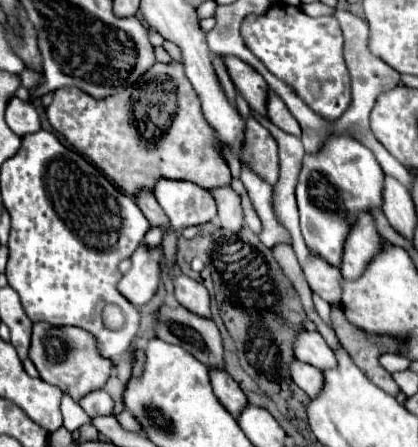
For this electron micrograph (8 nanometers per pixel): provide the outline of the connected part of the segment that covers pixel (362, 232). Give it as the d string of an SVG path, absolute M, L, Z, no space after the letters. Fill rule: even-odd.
M361 211L355 217L357 221L349 229L349 235L343 245L343 255L341 255L341 265L339 271L343 277L357 279L361 271L365 271L365 263L375 255L375 251L381 251L385 245L385 239L377 233L375 223L369 213Z

